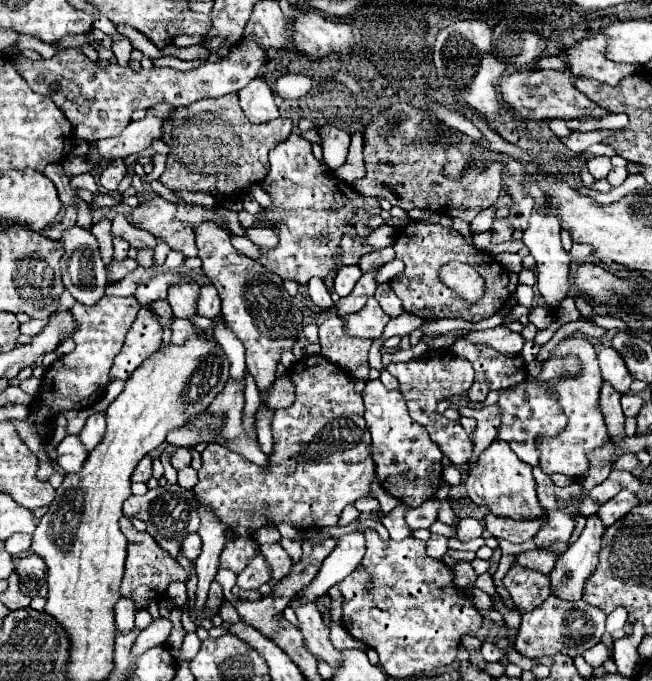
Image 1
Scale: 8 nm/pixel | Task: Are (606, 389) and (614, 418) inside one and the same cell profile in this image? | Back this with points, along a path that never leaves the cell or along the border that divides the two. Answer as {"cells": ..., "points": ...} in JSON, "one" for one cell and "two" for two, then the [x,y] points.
{"cells":"one","points":[[607,402]]}

